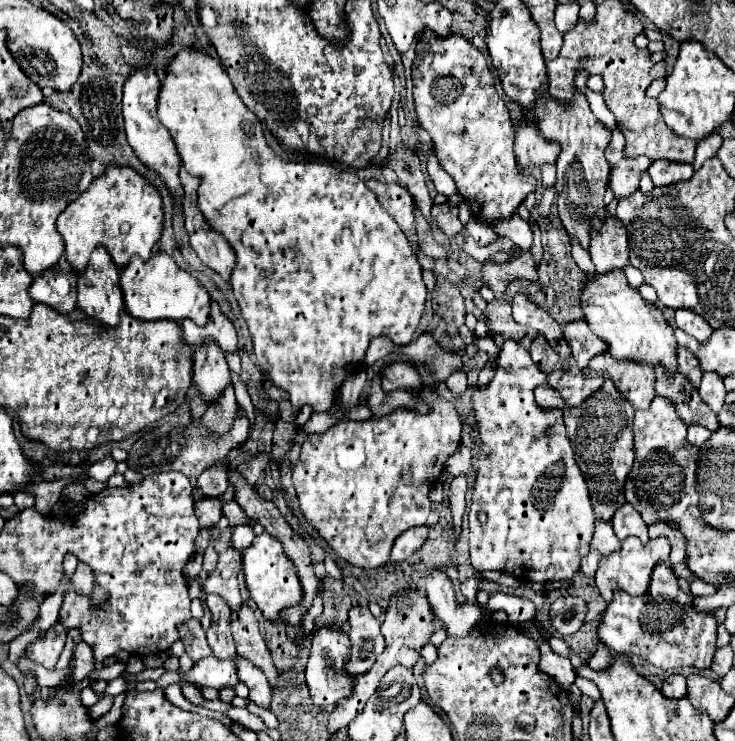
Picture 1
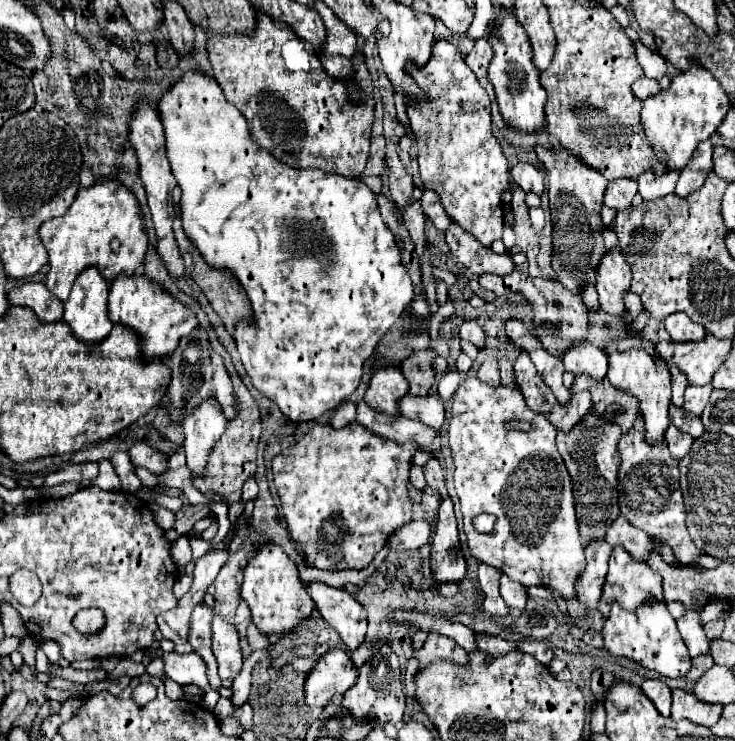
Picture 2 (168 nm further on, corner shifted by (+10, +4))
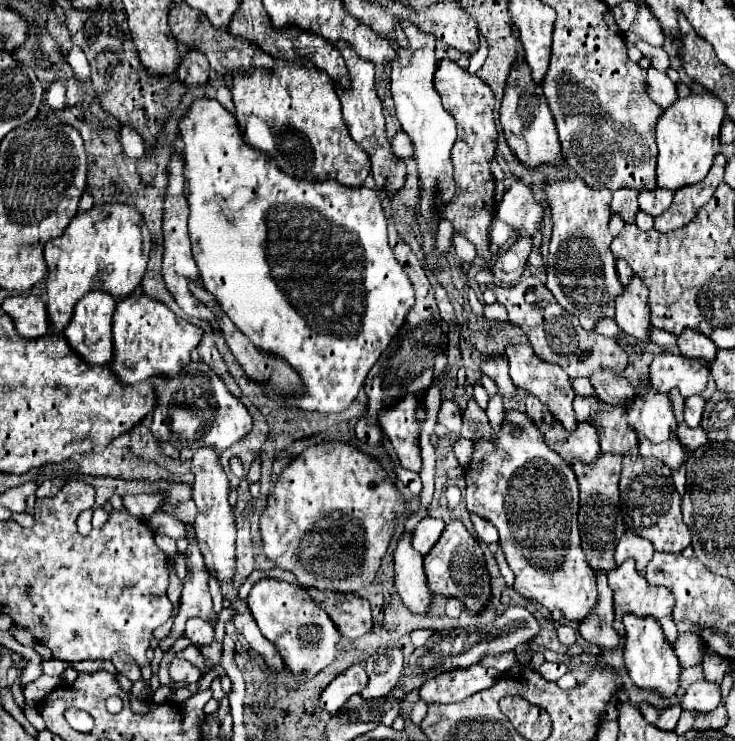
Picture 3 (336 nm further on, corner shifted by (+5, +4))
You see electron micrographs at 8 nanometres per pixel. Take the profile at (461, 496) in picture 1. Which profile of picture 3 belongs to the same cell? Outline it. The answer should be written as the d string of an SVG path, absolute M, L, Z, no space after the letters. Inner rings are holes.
M453 518L445 526L445 532L441 534L439 542L425 556L425 576L431 592L459 598L473 614L483 610L485 602L489 600L489 574L485 568L483 552L479 548L479 542L467 532L463 522L457 518Z

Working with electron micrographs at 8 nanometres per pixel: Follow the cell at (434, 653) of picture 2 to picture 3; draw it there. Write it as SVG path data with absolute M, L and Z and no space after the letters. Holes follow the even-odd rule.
M469 666L469 668L455 668L447 670L443 674L437 674L423 682L419 696L431 704L431 702L459 702L467 696L491 688L501 674L493 668L483 666Z

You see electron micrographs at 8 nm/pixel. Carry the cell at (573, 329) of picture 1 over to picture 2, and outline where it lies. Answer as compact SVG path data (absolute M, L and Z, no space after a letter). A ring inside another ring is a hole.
M576 344L574 348L570 348L564 358L564 368L572 374L588 374L592 380L600 382L606 378L608 372L608 356L604 352L600 352L596 346L592 344Z

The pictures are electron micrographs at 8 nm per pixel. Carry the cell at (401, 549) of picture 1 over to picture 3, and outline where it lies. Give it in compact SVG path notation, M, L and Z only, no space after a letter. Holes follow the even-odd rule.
M423 518L417 528L413 530L413 536L411 536L411 542L413 542L413 548L419 552L419 554L427 554L435 542L439 540L441 532L445 528L445 522L439 520L439 518Z

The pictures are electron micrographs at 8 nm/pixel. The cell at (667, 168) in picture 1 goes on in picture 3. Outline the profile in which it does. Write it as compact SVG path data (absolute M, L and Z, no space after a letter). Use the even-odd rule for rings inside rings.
M655 188L655 190L641 190L639 192L639 206L643 212L651 216L663 214L673 200L673 192L667 188Z

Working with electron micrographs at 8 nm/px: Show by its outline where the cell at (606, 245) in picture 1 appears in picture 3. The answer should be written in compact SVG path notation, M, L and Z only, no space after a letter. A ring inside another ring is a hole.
M635 274L631 276L629 286L623 286L623 292L615 298L615 320L625 334L637 338L639 342L647 340L647 288Z

